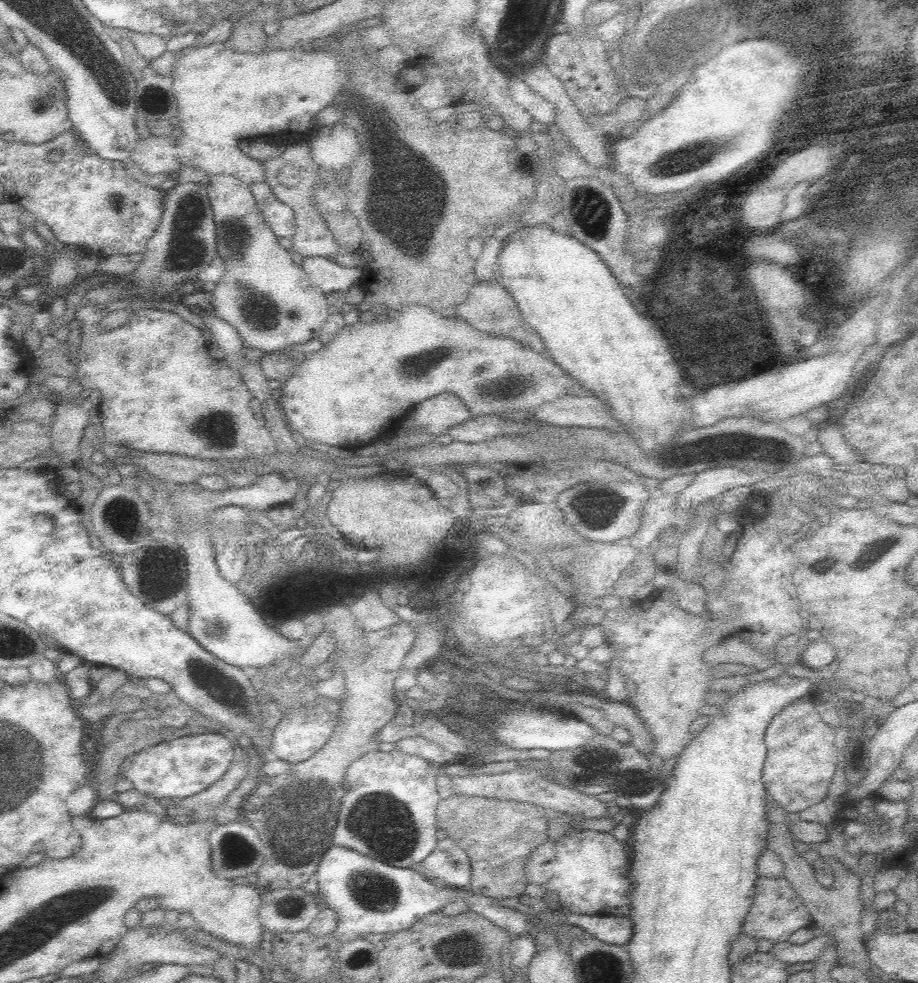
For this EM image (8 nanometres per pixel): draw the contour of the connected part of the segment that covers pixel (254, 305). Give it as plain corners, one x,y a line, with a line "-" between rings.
232,175
208,176
207,184
208,197
210,198
211,209
213,210
213,217
216,224
215,239
217,242
217,256
222,258
225,262
224,272
220,280
216,283
215,289
211,292
211,298
210,302
207,304
207,308
212,314
225,320
230,326
233,326
237,330
243,346
248,349
271,353
282,350
282,348
288,348
288,346
290,346
290,348
292,348
292,346
294,346
294,348
302,348
309,339
318,338
318,332
320,332
324,322
326,322
327,318
331,315
328,309
328,300
325,298
326,294
324,294
324,292
319,292
314,282
307,276
306,271
292,261
292,252
288,249
284,249
284,247
278,243
278,236
274,234
270,225
266,224
266,221
264,221
262,210
258,207
256,200
253,198
253,193
251,192
252,188
240,182
238,178

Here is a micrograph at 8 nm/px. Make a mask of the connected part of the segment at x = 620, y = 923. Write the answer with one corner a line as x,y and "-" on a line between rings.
569,912
564,914
564,924
576,926
600,942
616,946
627,945
633,933
633,922
629,915
614,916
609,913
585,915

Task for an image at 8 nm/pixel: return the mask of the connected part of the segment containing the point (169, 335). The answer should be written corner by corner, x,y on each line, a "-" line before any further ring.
85,300
84,306
75,312
82,332
76,377
87,391
98,388
102,392
102,404
98,405
102,410
99,441
146,452
200,458
216,464
240,462
244,458
262,460
277,453
270,429
250,406
253,395
244,384
241,373
232,370
224,358
210,357
210,343
204,331
174,311
156,308
138,309
124,326
100,330
99,320
105,314
95,302

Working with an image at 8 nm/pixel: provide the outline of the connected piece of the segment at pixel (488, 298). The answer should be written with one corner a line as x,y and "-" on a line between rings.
494,278
488,282
478,281
474,286
469,288
466,300
456,307
456,316
471,324
476,330
492,334
492,336
504,336
510,338
544,354
547,352
544,341
540,335
535,332
521,315
516,301
508,294
508,291
499,283
498,278

